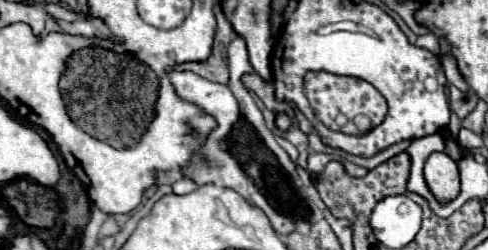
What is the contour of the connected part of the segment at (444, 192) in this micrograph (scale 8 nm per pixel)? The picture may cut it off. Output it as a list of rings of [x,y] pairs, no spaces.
[[[433,153],[425,161],[425,181],[429,191],[441,203],[449,203],[457,195],[457,163],[445,153]]]

